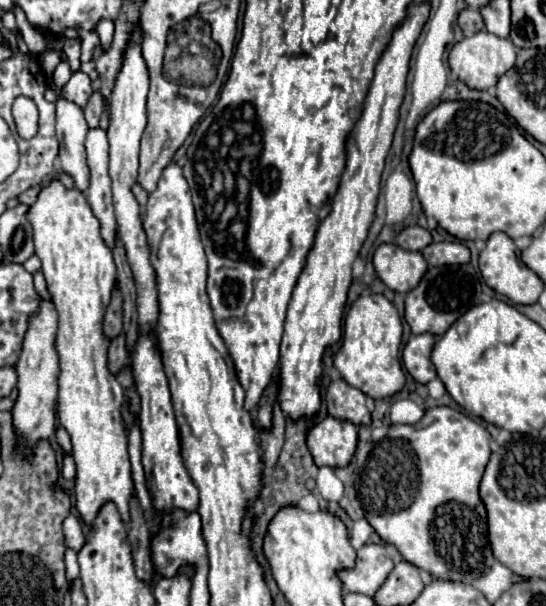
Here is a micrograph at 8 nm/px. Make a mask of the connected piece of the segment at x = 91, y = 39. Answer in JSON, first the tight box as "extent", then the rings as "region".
{"extent":[80,32,100,62],"region":[[[80,32],[82,36],[82,56],[80,56],[80,62],[90,62],[92,60],[92,54],[94,54],[94,48],[100,44],[98,40],[98,34],[96,32]]]}

